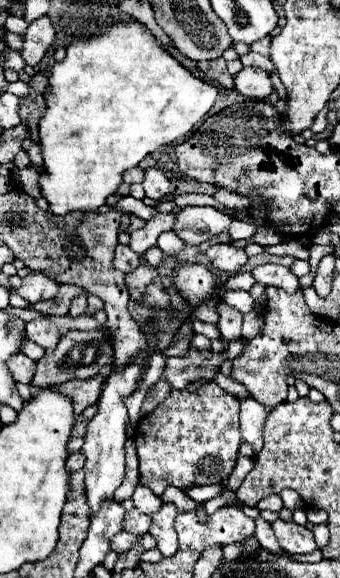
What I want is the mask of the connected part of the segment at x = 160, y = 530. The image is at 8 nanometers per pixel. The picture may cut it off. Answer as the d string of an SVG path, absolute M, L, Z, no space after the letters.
M162 504L162 508L152 516L152 526L150 534L158 542L158 548L164 556L172 556L178 548L178 536L174 530L174 516L176 516L176 506L174 504Z

